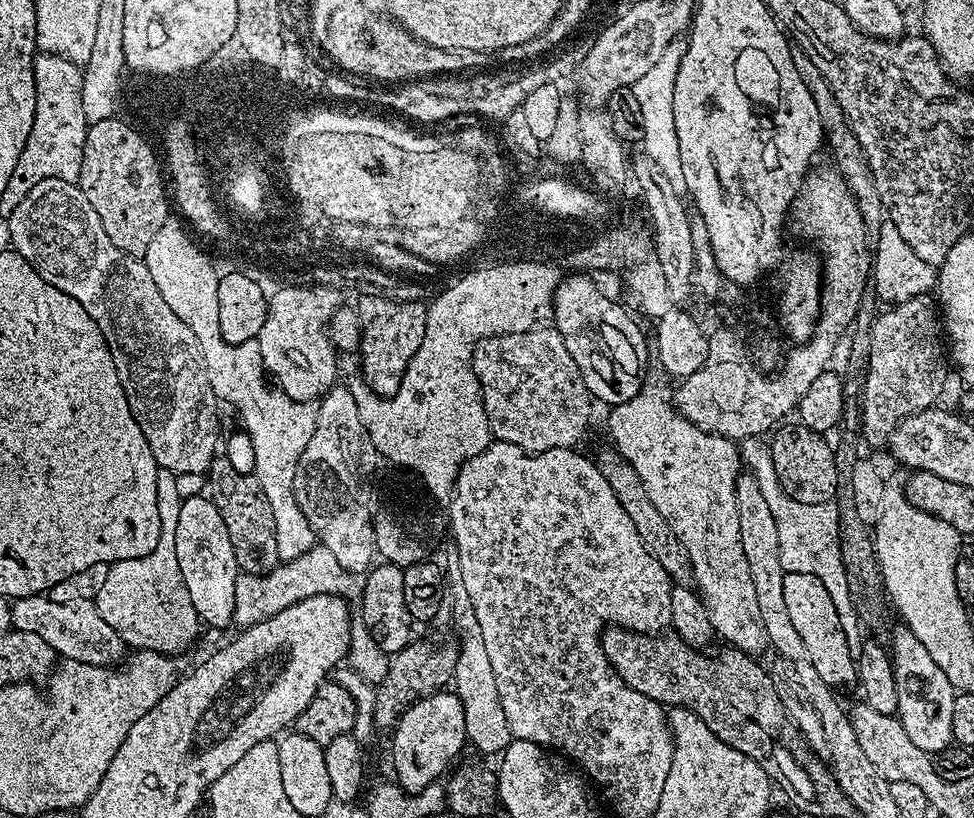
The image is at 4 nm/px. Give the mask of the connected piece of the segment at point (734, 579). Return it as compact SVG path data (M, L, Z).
M645 383L637 396L621 404L611 405L609 412L612 413L608 416L608 432L612 435L613 442L616 443L613 444L615 451L619 452L622 458L626 458L626 462L630 462L630 466L634 466L634 474L638 474L638 478L642 478L642 482L646 486L646 494L650 494L650 502L654 502L654 507L661 512L662 518L666 518L670 530L674 530L678 542L682 542L688 560L692 563L692 579L698 589L700 599L704 602L705 610L708 611L715 635L719 639L724 639L724 642L731 642L733 645L743 646L748 650L752 650L755 644L760 648L767 649L769 647L768 635L762 626L762 610L758 610L758 602L754 595L754 578L750 578L750 566L746 566L746 554L742 554L742 538L738 535L738 510L734 502L734 486L736 479L742 474L742 457L739 447L733 441L727 440L725 436L715 436L712 432L707 432L691 424L687 418L676 411L673 401L670 399L670 392L667 392L660 384Z

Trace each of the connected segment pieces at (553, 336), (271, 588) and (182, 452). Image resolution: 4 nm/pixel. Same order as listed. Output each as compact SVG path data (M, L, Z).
M537 326L528 332L486 338L472 349L472 369L480 383L486 418L496 440L533 454L555 448L576 448L579 445L592 420L594 397L556 327Z
M317 543L316 547L308 552L293 555L292 560L277 564L276 569L265 576L255 576L245 572L236 583L236 597L234 598L234 621L241 629L254 626L258 622L266 622L266 618L274 618L282 610L302 602L306 598L318 595L342 596L349 602L361 599L364 580L359 575L342 570L334 554L326 550L326 546Z
M43 179L10 211L8 232L13 251L26 258L46 282L74 298L102 330L110 346L118 378L122 378L122 390L126 390L130 410L142 434L146 434L146 442L150 442L157 469L165 468L180 478L207 473L218 456L218 393L210 386L210 374L204 365L202 346L194 330L190 330L190 326L182 322L174 310L170 310L166 298L162 298L162 290L154 286L154 278L143 259L128 255L115 246L103 229L102 220L97 218L94 206L75 181Z

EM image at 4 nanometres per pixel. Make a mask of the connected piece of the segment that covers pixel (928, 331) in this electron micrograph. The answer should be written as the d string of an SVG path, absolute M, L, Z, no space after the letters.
M920 295L886 311L879 313L871 325L868 376L862 397L863 441L882 447L899 422L939 403L948 374L942 322L935 299L931 295Z

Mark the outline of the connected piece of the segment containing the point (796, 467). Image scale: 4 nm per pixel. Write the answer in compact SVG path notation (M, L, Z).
M799 422L793 424L793 428L781 427L771 437L772 444L770 440L774 470L778 474L782 490L786 490L786 494L794 498L794 502L803 504L826 504L835 501L836 487L842 484L842 472L840 476L840 468L836 465L836 456L832 453L831 446L824 441L827 439L821 433L805 428Z

